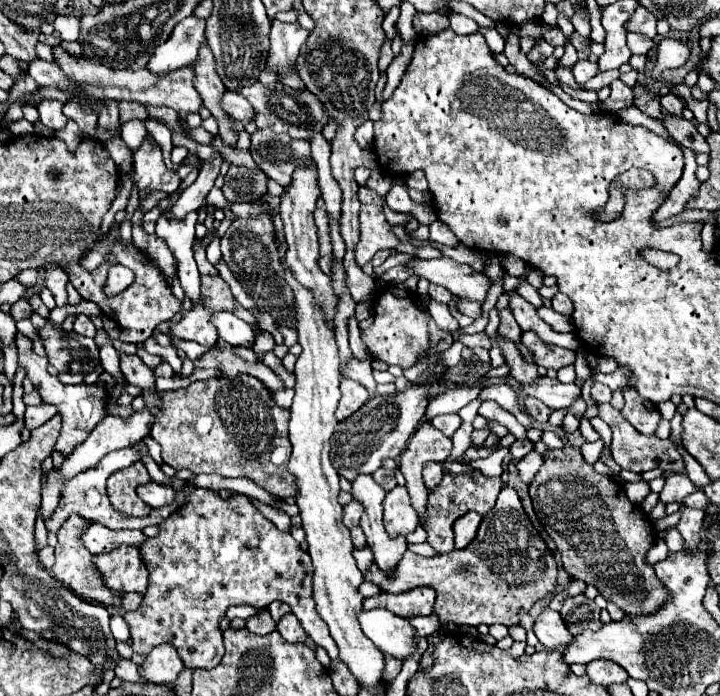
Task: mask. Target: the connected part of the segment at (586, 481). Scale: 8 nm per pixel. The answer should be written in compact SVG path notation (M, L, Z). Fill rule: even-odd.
M565 445L563 449L549 451L545 455L541 471L529 485L529 495L533 501L533 509L545 527L545 533L553 539L557 551L561 553L563 569L573 579L597 587L599 595L615 603L629 617L655 613L657 609L661 609L661 605L665 605L665 601L669 601L669 591L661 585L661 581L657 581L653 565L647 563L647 551L655 543L653 521L649 521L649 517L643 513L639 505L627 499L623 485L619 487L611 477L597 473L593 465L585 463L580 449Z

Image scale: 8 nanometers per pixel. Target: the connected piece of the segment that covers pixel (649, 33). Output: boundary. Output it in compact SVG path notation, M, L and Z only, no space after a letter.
M637 7L635 15L625 23L625 29L627 29L627 33L643 33L645 37L655 39L657 37L655 23L657 23L657 19L651 13L645 13L643 7Z

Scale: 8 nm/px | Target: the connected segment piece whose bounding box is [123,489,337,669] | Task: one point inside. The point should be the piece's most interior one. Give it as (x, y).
(214, 553)

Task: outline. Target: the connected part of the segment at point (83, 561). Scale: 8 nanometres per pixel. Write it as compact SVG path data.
M73 513L73 515L65 521L65 525L61 525L61 529L59 529L59 533L57 533L59 543L57 543L57 547L55 547L57 563L55 563L55 567L53 567L53 577L55 577L57 581L61 581L63 585L67 585L67 589L71 589L75 595L79 595L79 597L83 597L83 599L99 601L99 603L103 603L103 605L121 607L123 595L121 595L121 593L113 593L113 591L109 591L109 589L103 585L99 573L95 571L95 567L93 567L93 563L91 563L91 553L89 553L89 551L79 543L79 539L77 539L79 533L85 531L85 527L89 527L89 521L83 519L83 517L79 517L77 513Z

